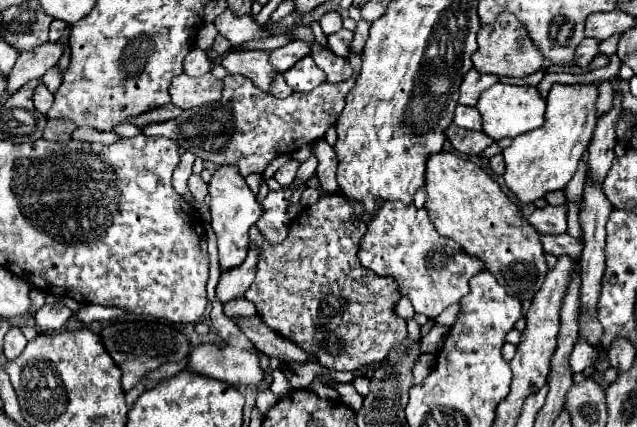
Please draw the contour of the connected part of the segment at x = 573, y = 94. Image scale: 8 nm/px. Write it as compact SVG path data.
M555 83L547 97L545 123L535 131L527 131L513 139L513 143L503 149L505 155L505 185L513 191L515 199L521 205L529 205L549 191L563 189L573 173L577 163L587 149L593 131L595 131L595 85L559 85Z

